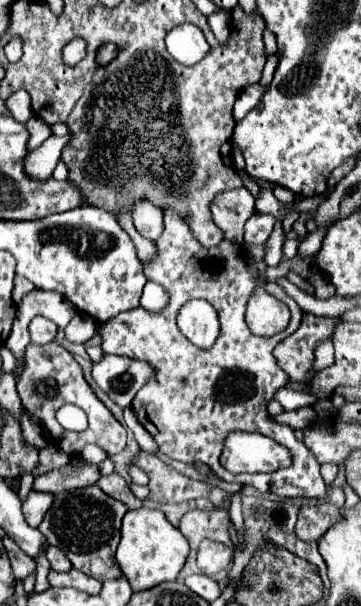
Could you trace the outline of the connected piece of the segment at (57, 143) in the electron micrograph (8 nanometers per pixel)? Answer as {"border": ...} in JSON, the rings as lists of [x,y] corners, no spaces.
{"border":[[[70,134],[66,137],[46,139],[38,149],[32,151],[32,155],[28,155],[28,159],[24,159],[24,169],[28,171],[28,175],[32,175],[36,179],[46,179],[48,175],[52,175],[64,145],[68,145],[70,141],[72,141]]]}

